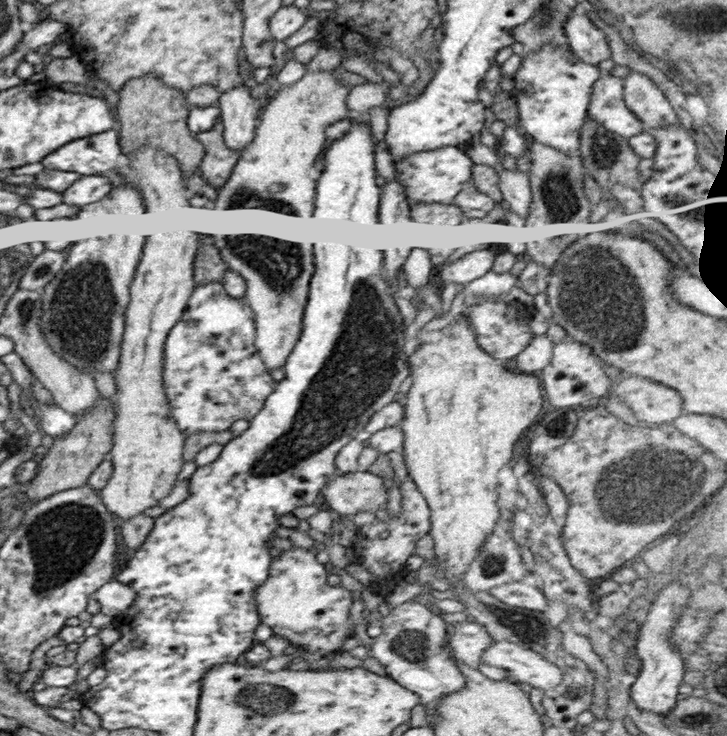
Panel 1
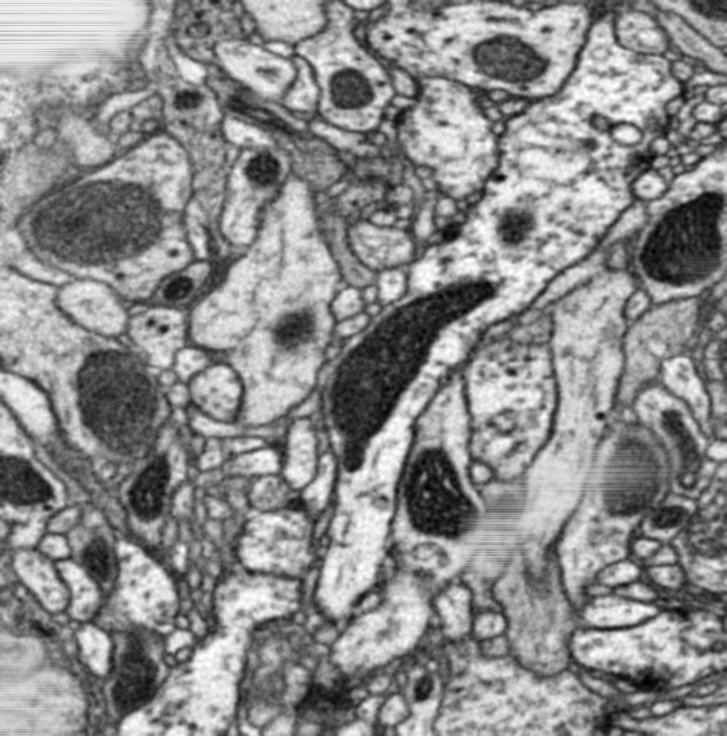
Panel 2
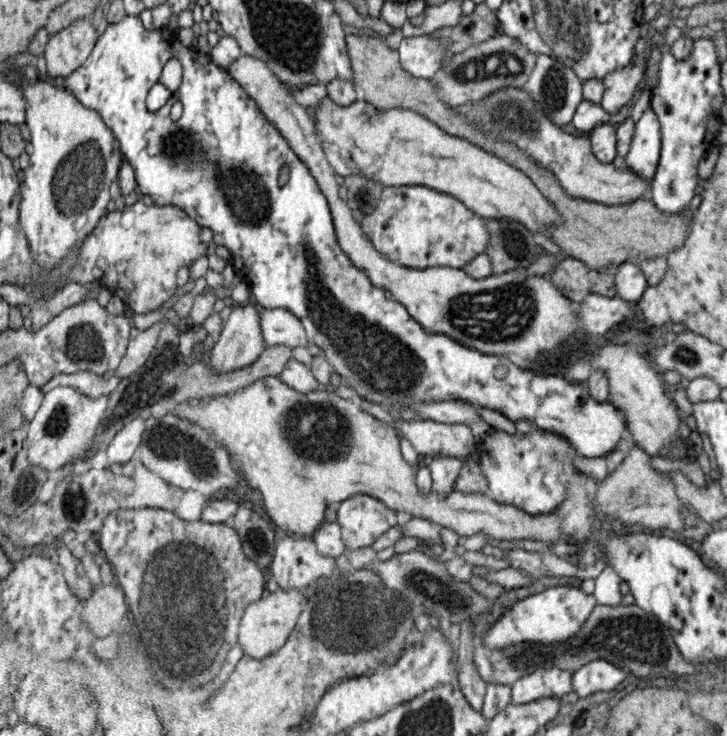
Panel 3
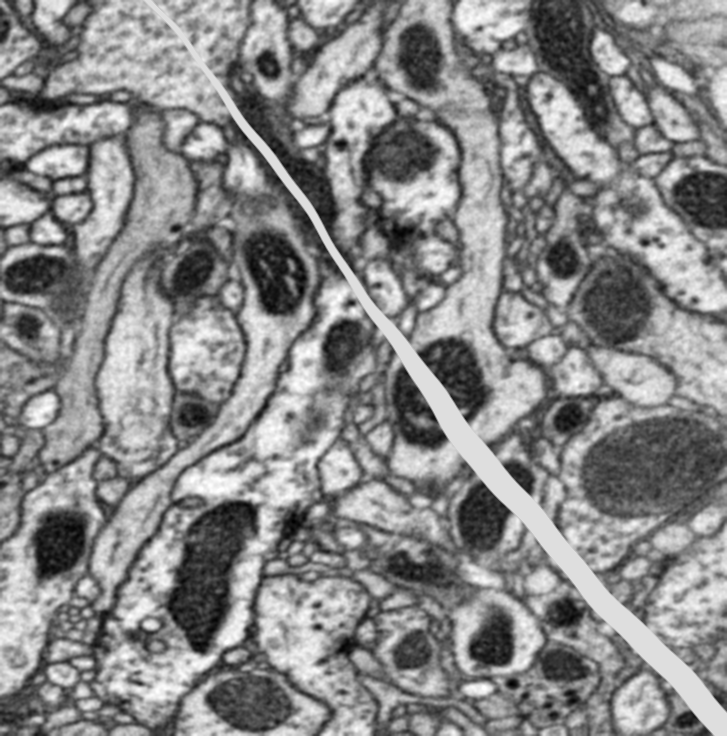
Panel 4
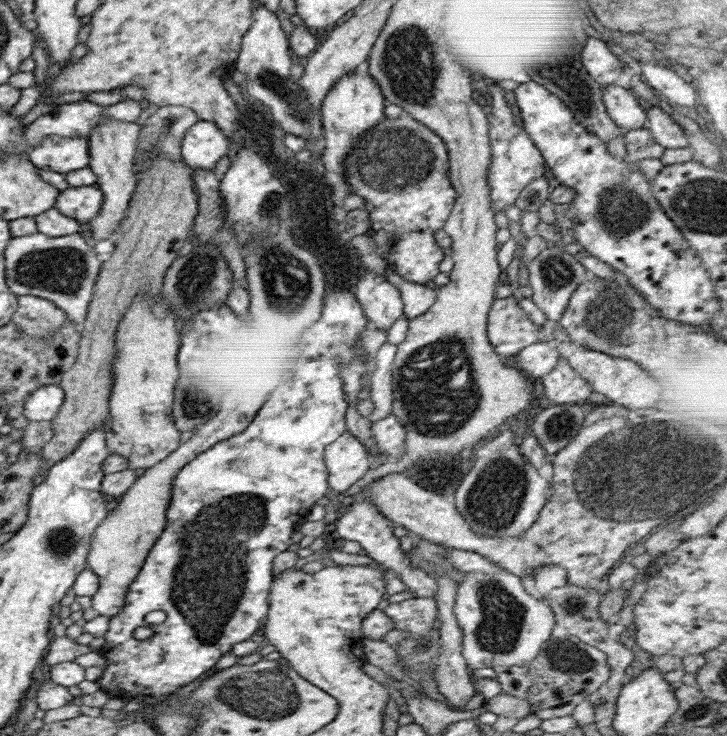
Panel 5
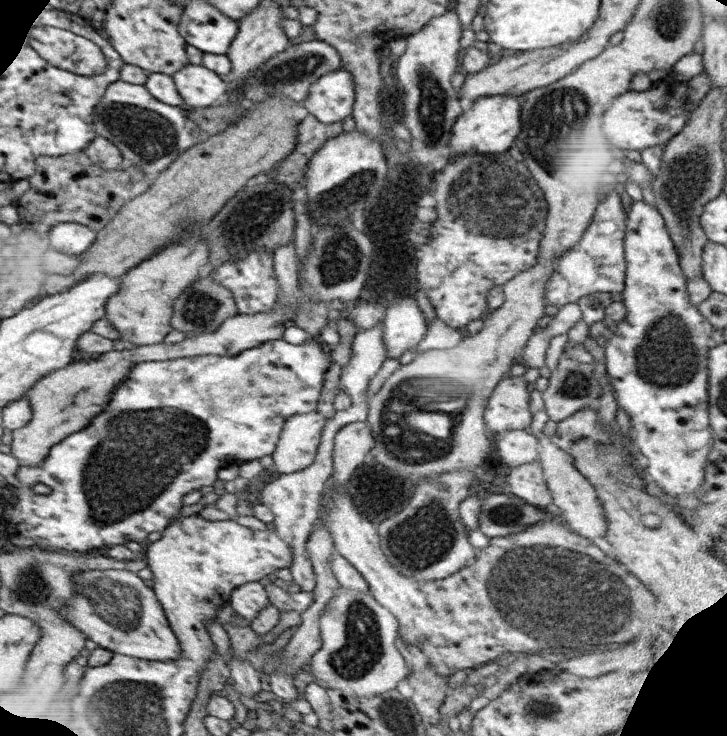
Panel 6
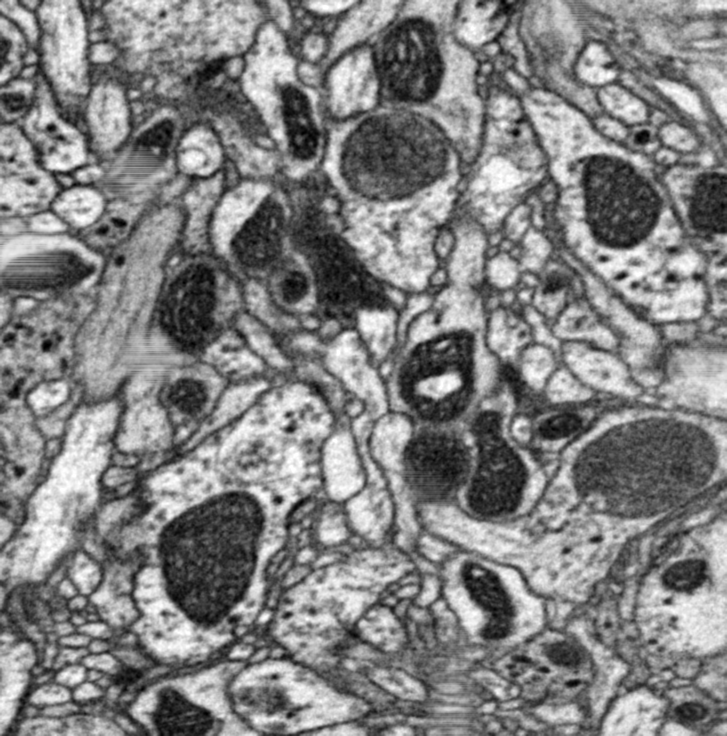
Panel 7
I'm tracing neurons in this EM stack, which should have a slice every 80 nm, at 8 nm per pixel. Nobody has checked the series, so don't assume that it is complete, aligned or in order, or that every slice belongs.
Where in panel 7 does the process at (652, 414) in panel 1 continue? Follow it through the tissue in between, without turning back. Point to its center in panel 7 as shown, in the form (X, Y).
(602, 371)

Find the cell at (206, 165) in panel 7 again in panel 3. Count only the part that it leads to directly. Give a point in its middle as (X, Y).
(629, 284)

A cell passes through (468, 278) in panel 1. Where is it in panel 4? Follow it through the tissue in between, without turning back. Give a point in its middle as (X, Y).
(416, 165)

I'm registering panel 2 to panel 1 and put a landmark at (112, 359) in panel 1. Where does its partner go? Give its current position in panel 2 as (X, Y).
(610, 421)

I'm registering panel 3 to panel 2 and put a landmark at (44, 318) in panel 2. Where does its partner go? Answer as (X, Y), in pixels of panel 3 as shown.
(268, 677)

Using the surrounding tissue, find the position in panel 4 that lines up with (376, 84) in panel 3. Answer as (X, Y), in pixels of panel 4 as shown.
(82, 439)

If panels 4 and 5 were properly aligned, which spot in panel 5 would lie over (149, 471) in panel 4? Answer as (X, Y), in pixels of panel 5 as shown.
(154, 467)

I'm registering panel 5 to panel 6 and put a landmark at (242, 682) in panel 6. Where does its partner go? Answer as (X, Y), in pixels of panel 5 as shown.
(413, 701)

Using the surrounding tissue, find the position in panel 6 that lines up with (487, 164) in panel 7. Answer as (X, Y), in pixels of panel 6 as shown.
(572, 252)

